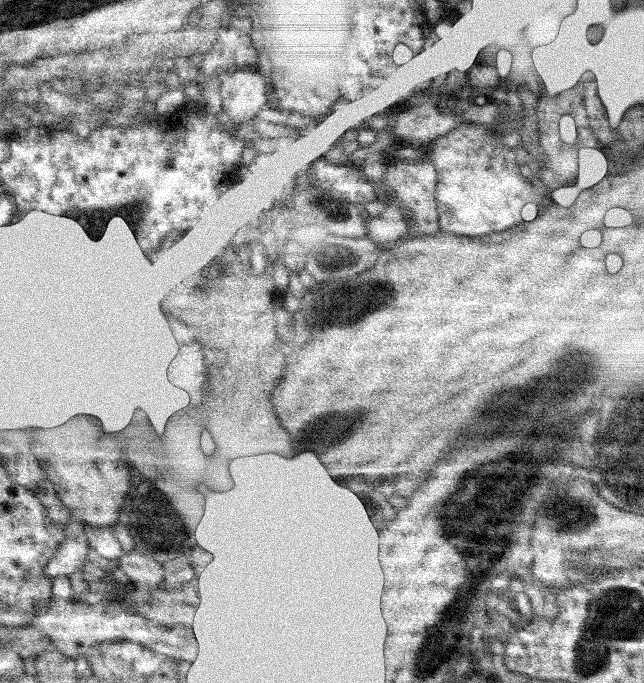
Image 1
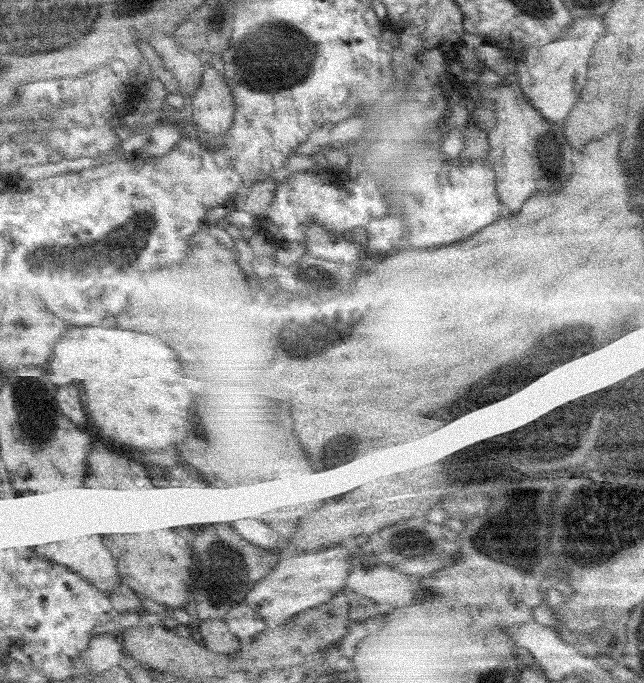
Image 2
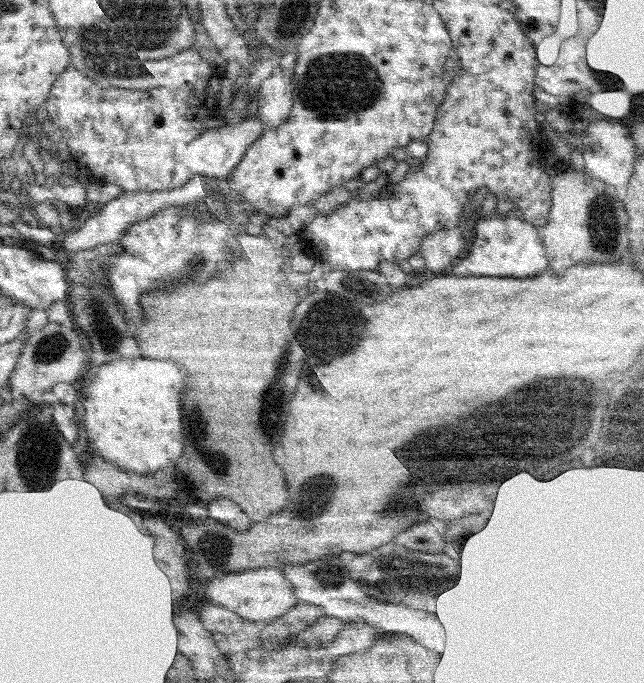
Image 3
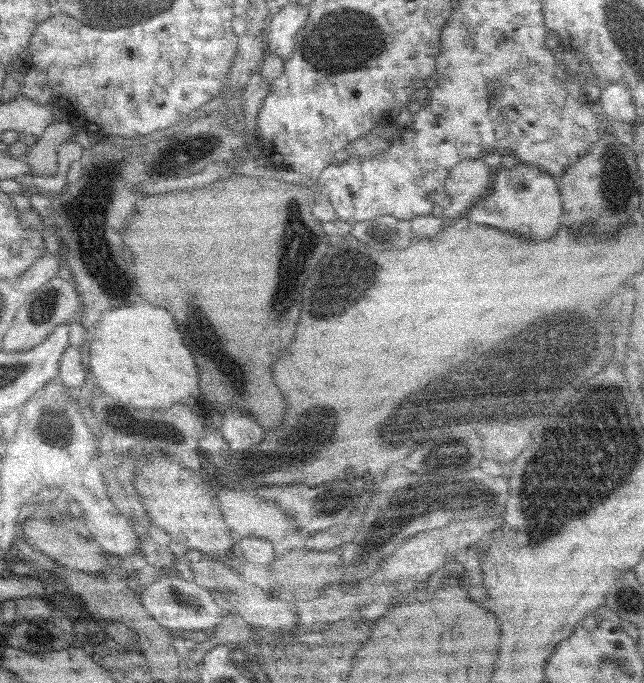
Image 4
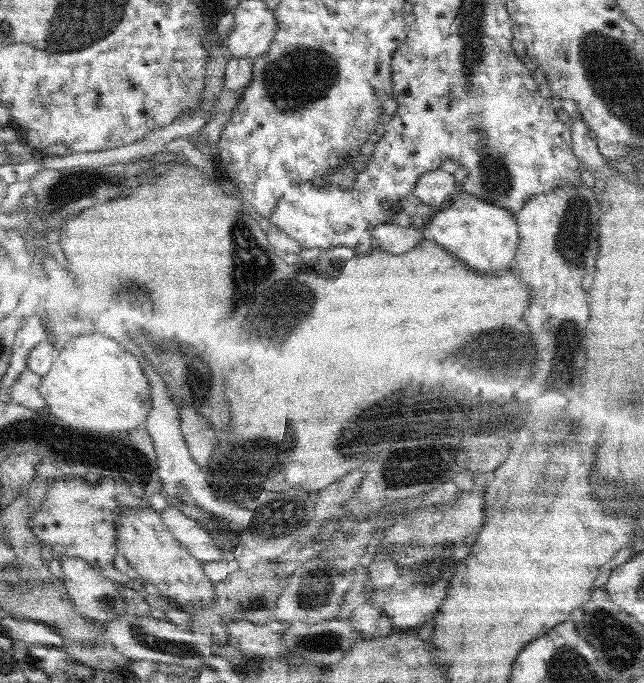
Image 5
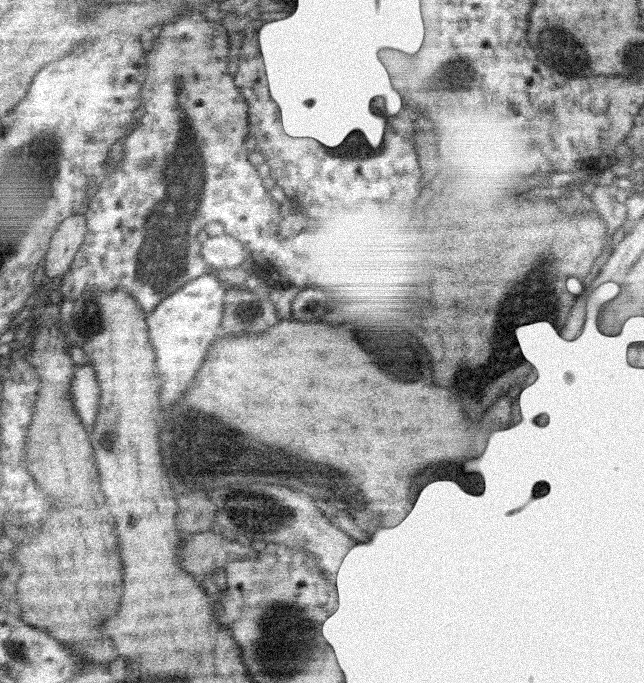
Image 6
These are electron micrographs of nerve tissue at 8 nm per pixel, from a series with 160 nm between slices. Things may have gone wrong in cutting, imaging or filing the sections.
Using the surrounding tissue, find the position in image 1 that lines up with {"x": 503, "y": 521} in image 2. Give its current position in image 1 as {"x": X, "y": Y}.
{"x": 458, "y": 499}

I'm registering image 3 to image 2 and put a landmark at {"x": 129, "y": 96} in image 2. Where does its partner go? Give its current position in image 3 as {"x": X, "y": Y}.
{"x": 190, "y": 104}

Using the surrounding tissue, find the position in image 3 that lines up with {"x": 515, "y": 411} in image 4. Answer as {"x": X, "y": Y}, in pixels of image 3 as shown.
{"x": 483, "y": 471}

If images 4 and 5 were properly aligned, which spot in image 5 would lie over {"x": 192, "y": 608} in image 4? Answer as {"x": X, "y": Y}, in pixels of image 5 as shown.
{"x": 146, "y": 641}

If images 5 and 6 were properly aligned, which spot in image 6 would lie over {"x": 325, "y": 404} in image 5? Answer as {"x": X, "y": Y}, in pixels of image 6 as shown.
{"x": 367, "y": 462}

